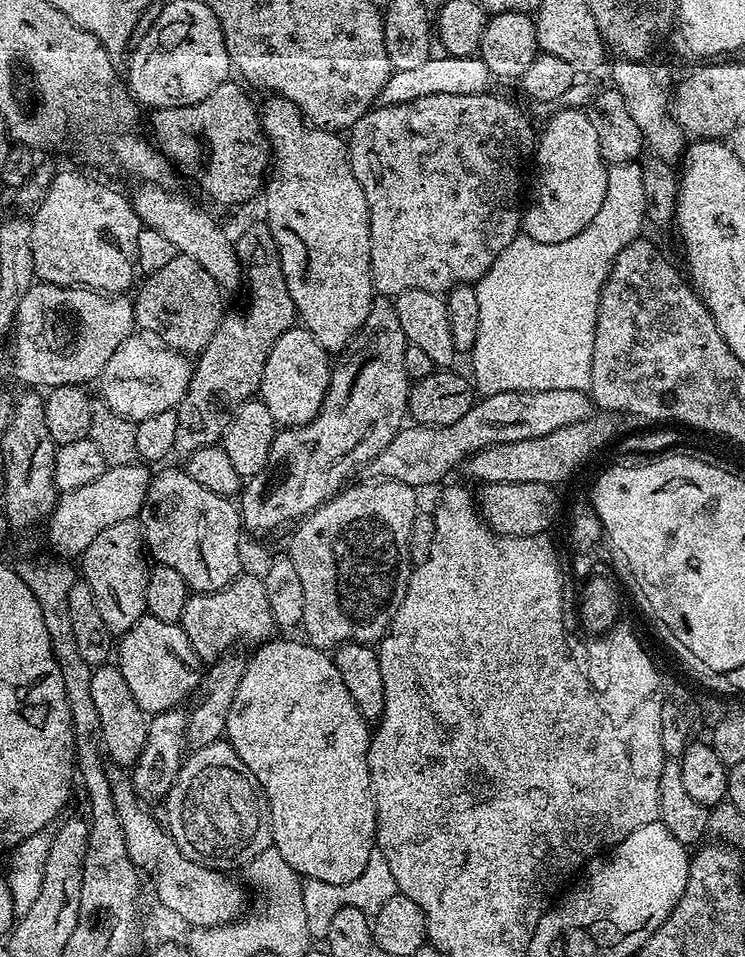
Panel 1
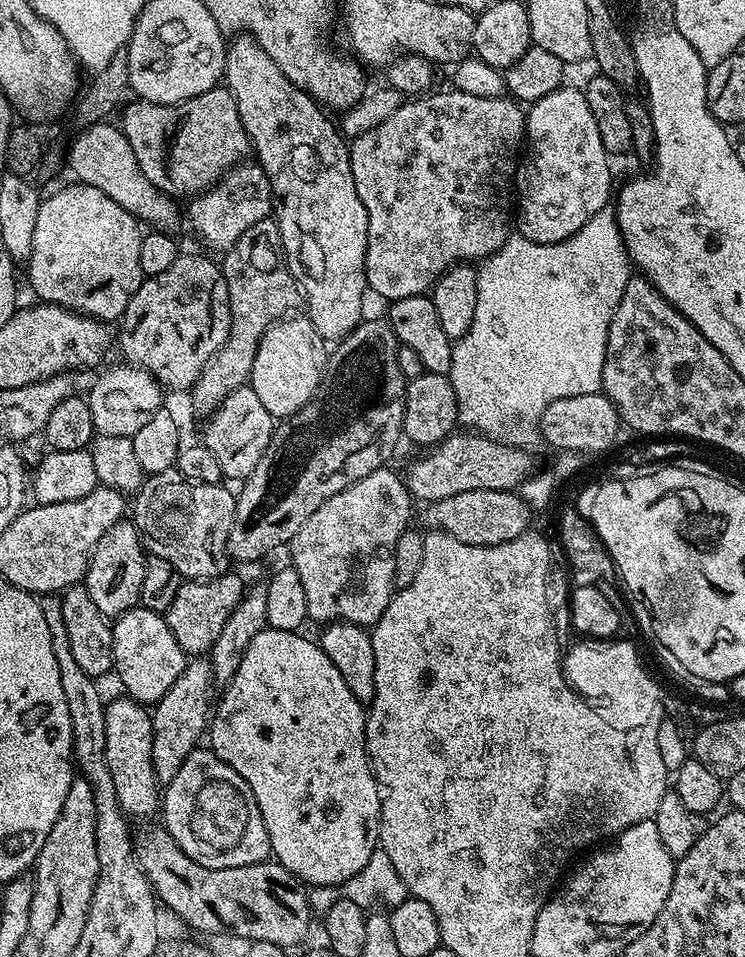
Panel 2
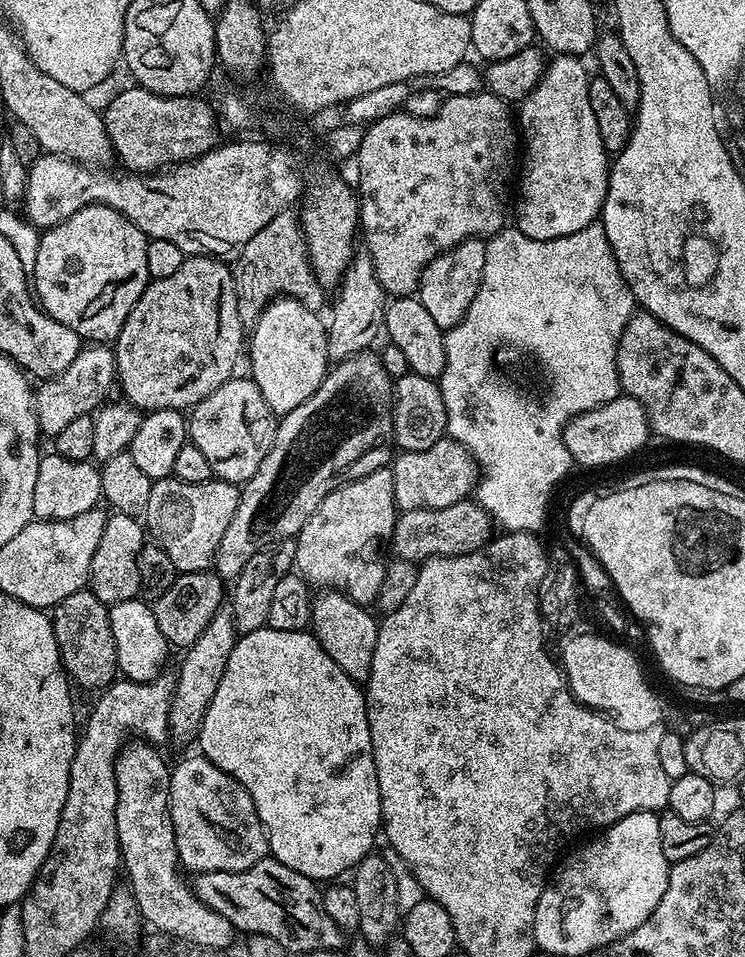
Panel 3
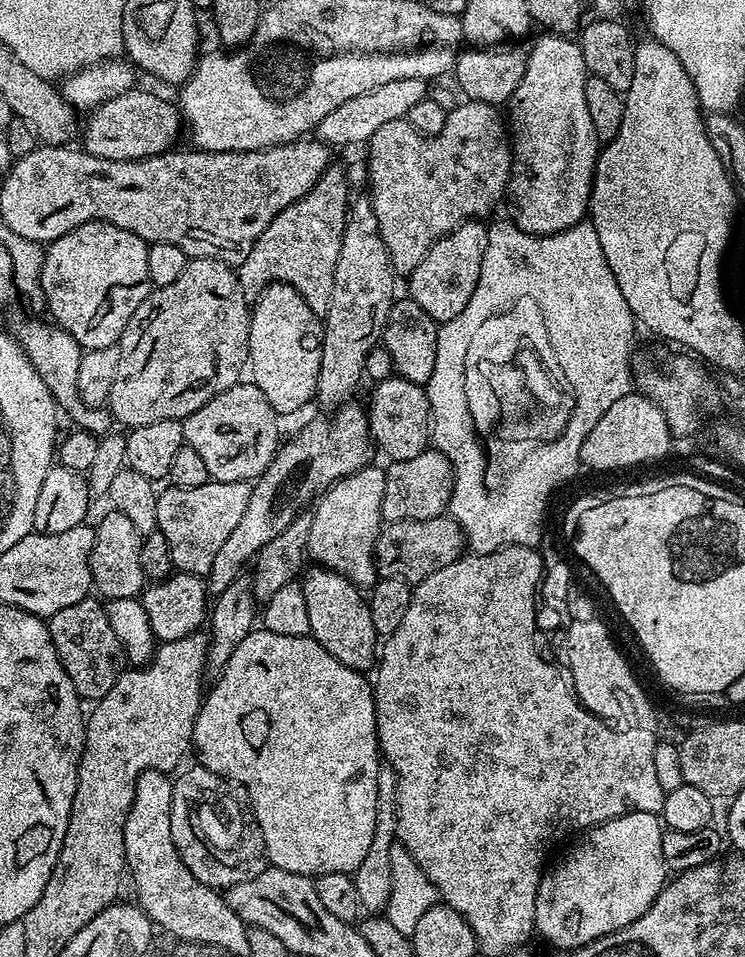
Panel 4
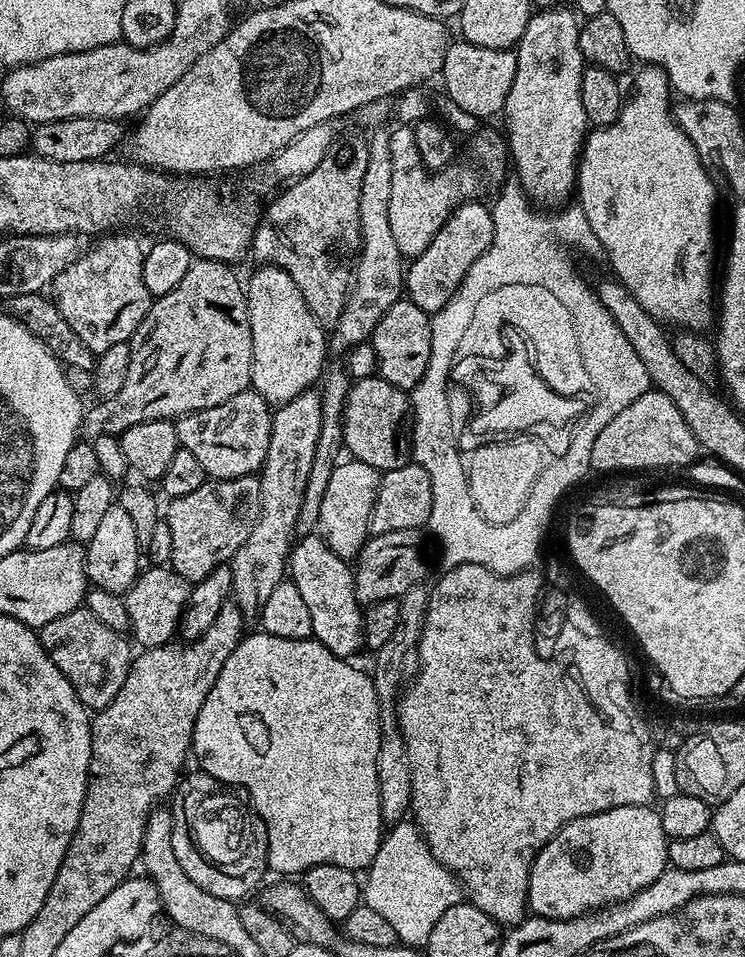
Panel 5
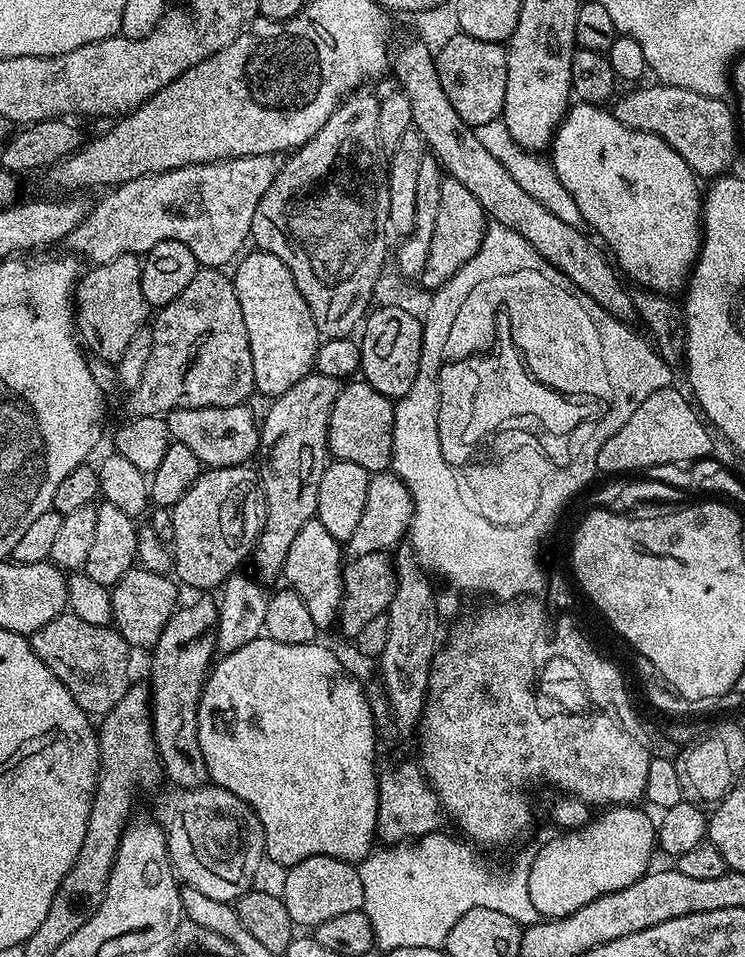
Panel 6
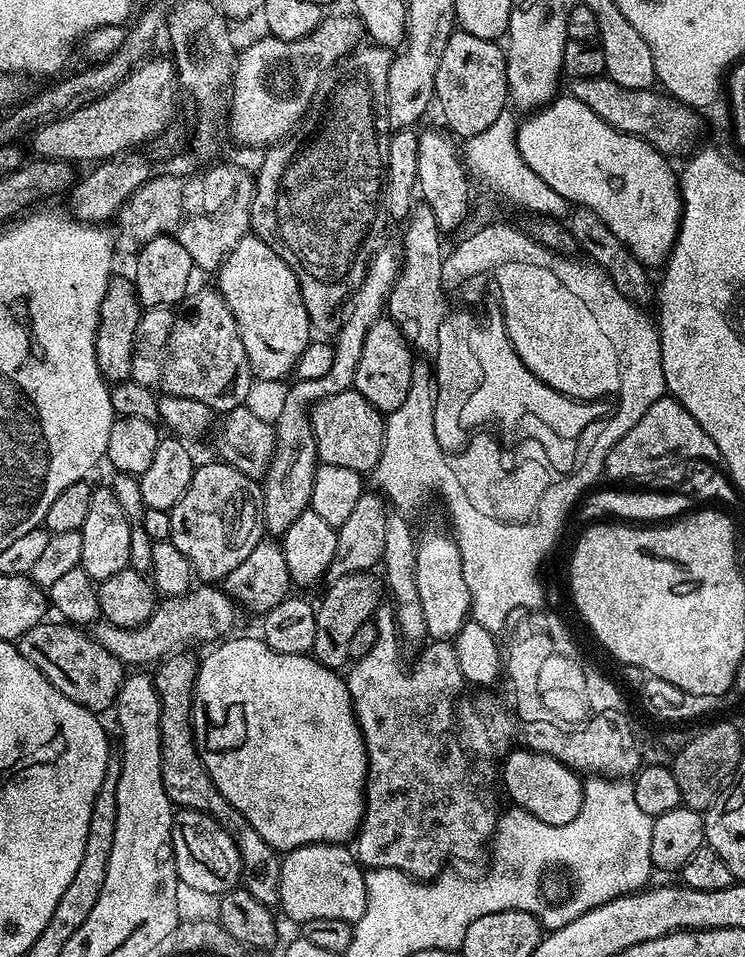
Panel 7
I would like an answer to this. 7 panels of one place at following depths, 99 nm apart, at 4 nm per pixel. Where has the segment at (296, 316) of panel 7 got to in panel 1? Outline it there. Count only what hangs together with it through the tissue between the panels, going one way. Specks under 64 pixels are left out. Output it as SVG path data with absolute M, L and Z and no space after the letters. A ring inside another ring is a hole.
M293 326L277 338L266 358L266 370L258 393L266 410L275 418L277 425L297 428L309 424L318 414L330 386L333 361L330 354L303 326Z

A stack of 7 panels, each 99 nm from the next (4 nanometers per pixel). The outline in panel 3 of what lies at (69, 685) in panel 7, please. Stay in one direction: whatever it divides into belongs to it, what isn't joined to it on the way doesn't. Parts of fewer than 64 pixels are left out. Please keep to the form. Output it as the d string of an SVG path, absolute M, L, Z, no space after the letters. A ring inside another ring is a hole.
M91 590L70 594L70 598L62 598L62 602L51 609L52 629L58 642L60 661L64 663L69 681L77 689L103 690L117 679L118 654L114 650L114 630L110 630L108 609L109 605L103 604Z

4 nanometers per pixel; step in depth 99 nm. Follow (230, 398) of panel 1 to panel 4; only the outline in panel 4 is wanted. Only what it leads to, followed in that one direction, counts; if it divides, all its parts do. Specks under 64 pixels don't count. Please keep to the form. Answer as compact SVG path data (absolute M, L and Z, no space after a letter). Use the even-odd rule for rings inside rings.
M329 166L320 181L298 202L286 206L258 234L258 242L244 256L238 266L240 289L245 300L252 302L263 294L270 284L277 282L294 286L298 294L323 318L330 306L330 290L334 286L334 266L342 250L344 223L348 221L348 176L337 166Z

